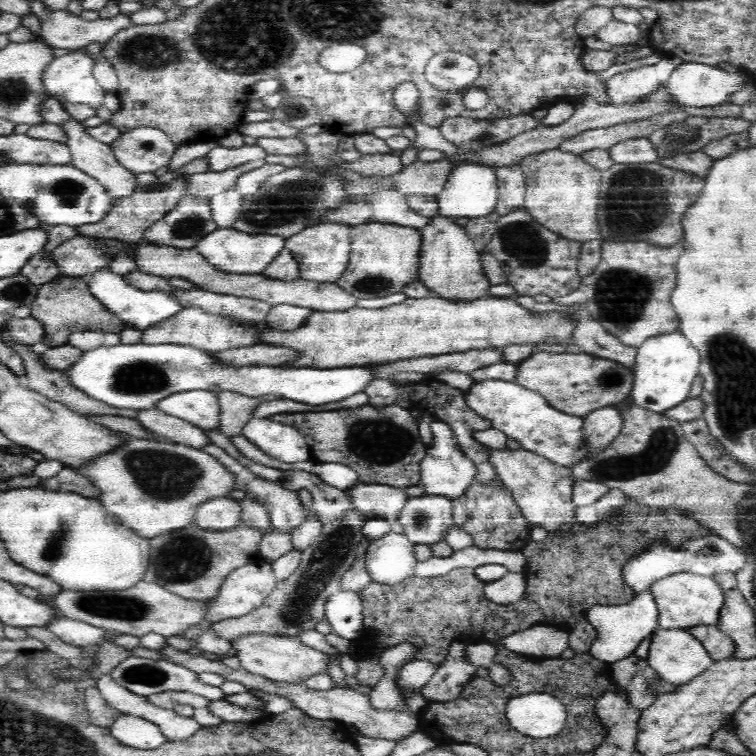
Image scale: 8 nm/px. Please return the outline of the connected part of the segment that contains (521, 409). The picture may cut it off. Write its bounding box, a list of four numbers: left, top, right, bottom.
[464,377,583,466]

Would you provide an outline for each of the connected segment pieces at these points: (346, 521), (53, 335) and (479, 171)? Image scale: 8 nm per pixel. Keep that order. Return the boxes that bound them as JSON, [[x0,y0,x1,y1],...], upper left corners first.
[[203,511,364,644],[29,276,122,347],[436,164,499,220]]

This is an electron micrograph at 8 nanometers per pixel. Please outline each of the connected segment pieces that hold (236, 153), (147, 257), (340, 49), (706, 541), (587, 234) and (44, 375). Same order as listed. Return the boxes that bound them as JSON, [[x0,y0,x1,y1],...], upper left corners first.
[[204,144,267,172],[84,236,362,311],[317,42,366,74],[621,534,744,596],[520,149,603,241],[10,345,138,419]]

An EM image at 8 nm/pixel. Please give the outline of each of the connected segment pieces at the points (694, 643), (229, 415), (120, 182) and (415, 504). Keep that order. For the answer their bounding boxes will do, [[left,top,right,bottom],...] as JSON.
[[646,628,713,684],[216,389,277,436],[62,120,142,200],[391,495,454,545]]

